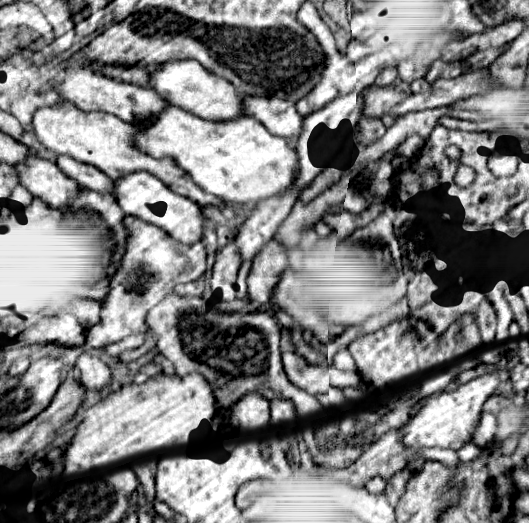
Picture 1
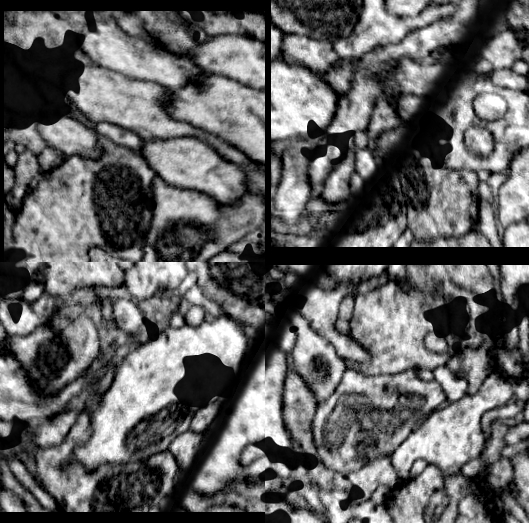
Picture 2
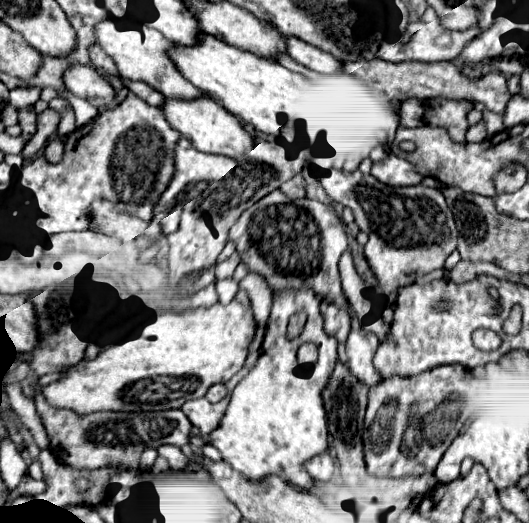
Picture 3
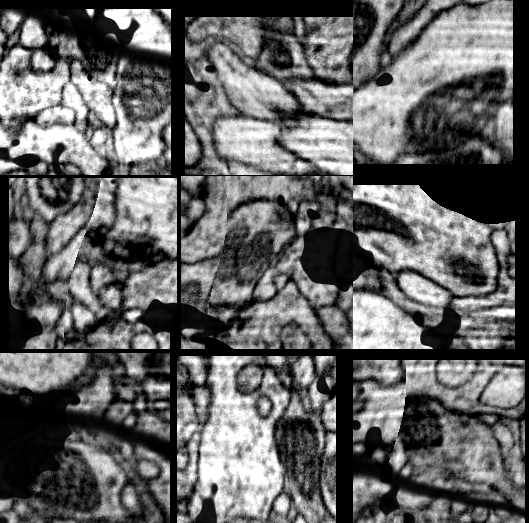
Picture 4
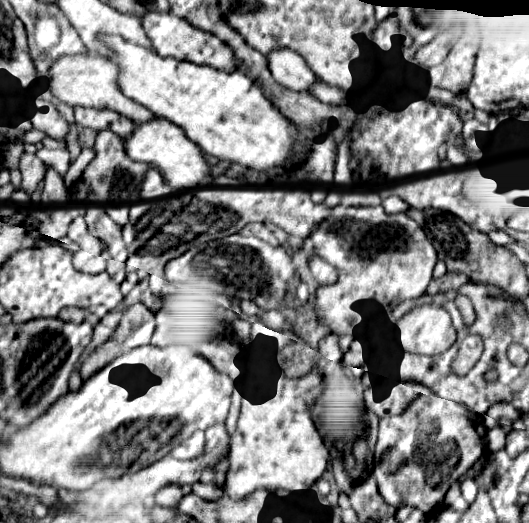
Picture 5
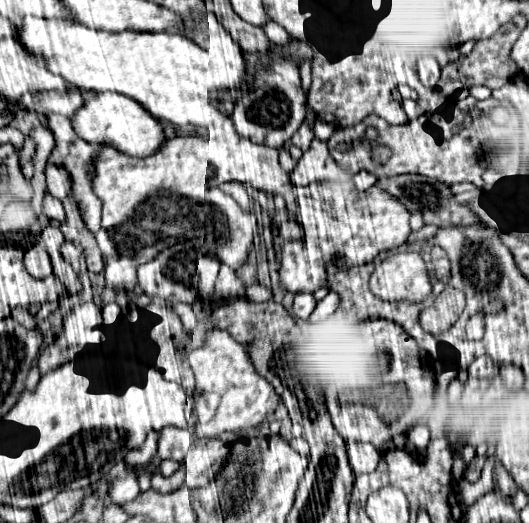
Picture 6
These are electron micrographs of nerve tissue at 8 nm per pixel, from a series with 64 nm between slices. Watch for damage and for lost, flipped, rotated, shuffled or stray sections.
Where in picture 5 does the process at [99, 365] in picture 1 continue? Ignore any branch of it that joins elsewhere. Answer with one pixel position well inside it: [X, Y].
[34, 284]

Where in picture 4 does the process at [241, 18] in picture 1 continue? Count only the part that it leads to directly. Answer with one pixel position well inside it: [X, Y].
[413, 224]

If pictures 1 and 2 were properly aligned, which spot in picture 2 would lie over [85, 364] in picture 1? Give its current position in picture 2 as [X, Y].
[126, 310]

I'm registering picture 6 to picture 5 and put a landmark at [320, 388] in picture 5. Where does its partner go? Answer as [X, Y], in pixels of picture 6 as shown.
[268, 340]

